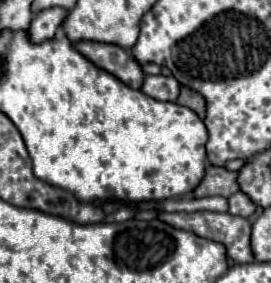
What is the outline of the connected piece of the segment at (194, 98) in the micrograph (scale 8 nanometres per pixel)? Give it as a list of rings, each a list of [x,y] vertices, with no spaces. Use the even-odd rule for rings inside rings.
[[[181,86],[181,94],[179,94],[177,102],[181,106],[191,108],[199,118],[205,118],[205,102],[203,102],[203,96],[199,92],[195,92],[195,90],[187,88],[187,86]]]

